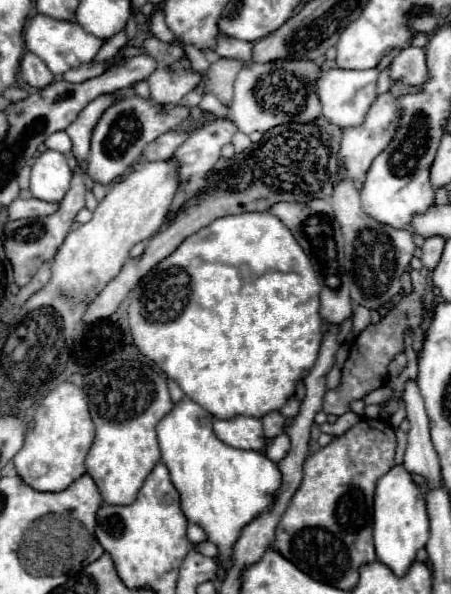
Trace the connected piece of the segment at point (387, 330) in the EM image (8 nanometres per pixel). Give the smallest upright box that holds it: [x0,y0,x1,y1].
[323,271,427,415]

